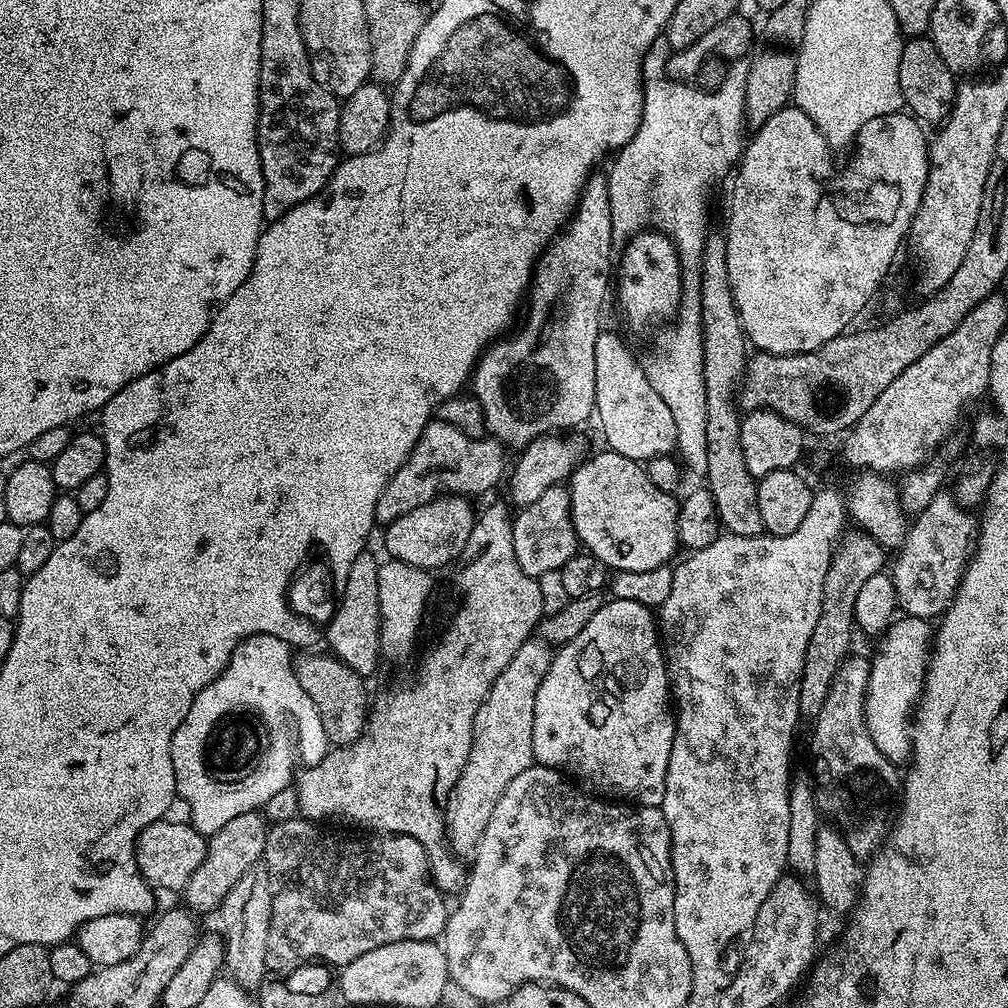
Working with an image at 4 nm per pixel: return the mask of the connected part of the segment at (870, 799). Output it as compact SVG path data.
M849 655L834 674L830 694L822 710L814 718L816 729L812 732L812 752L816 755L814 779L818 789L816 802L825 817L833 816L835 827L840 829L844 841L858 858L868 858L883 845L890 831L888 799L897 795L902 776L897 765L888 761L886 754L874 746L864 717L864 699L868 685L867 655Z

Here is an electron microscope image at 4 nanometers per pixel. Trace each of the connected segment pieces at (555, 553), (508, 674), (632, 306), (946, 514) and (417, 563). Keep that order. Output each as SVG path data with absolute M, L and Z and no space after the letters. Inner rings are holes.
M563 483L550 486L530 506L519 509L515 513L512 529L514 530L514 558L518 558L518 566L526 570L526 574L539 578L547 572L559 572L560 567L576 555L578 541L572 511L570 510L570 494Z
M539 638L530 639L522 646L518 646L518 654L514 654L514 658L510 658L510 666L506 666L502 674L498 674L494 686L490 686L490 694L484 699L484 704L474 718L472 749L444 811L447 847L461 858L471 857L475 853L482 838L482 830L486 830L486 822L490 822L490 814L494 811L494 806L498 806L498 798L502 798L506 786L510 786L510 782L514 782L514 778L518 778L522 770L533 767L534 698L538 694L538 686L546 670L550 670L553 655L553 649L548 641Z
M645 230L623 245L624 257L619 257L620 308L624 316L640 328L643 324L656 323L667 316L672 317L679 309L684 294L684 268L674 242L663 232Z
M951 491L937 492L921 512L915 513L908 535L895 553L897 556L892 568L890 564L896 603L903 615L917 616L929 622L944 615L956 597L977 536L977 517L969 509L963 508Z
M441 494L435 500L402 514L384 531L384 544L388 547L392 560L401 560L415 568L437 570L444 568L451 560L461 559L464 547L472 538L472 531L478 517L477 509L472 509L473 501L464 494Z

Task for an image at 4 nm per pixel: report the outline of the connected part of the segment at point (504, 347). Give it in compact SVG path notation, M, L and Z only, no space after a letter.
M593 174L584 183L584 192L580 195L580 200L576 204L571 220L564 225L559 236L548 245L540 254L536 261L535 269L532 273L532 283L526 293L526 308L528 313L519 321L515 330L509 331L503 338L489 344L488 349L480 355L480 361L476 364L476 371L472 374L470 381L471 395L484 407L487 435L500 441L509 449L523 450L532 440L537 440L539 436L545 434L556 434L561 430L572 430L575 424L580 424L589 415L593 415L596 406L596 395L594 394L594 342L598 342L598 334L602 330L599 312L604 308L604 299L608 296L608 271L613 271L614 256L612 260L612 223L610 222L610 190L608 189L608 178L604 174Z

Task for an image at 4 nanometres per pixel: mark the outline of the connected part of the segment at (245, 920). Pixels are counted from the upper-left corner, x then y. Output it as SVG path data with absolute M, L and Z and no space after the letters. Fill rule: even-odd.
M257 866L246 870L238 882L234 882L230 894L220 904L218 917L224 942L224 962L231 979L237 980L243 988L256 990L265 983L266 941L270 938L270 918L272 917L272 891L268 870ZM224 931L224 932L223 932ZM265 976L265 977L264 977Z

